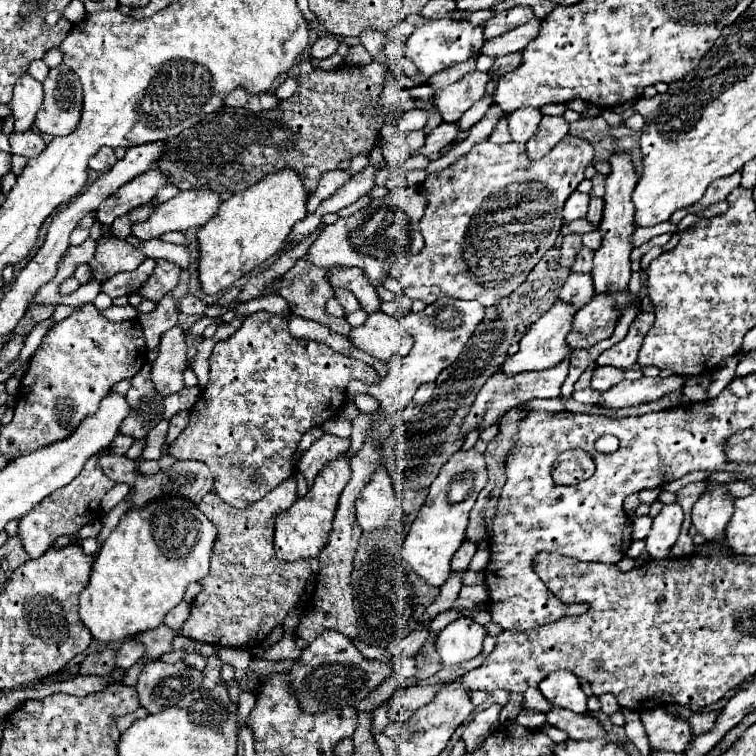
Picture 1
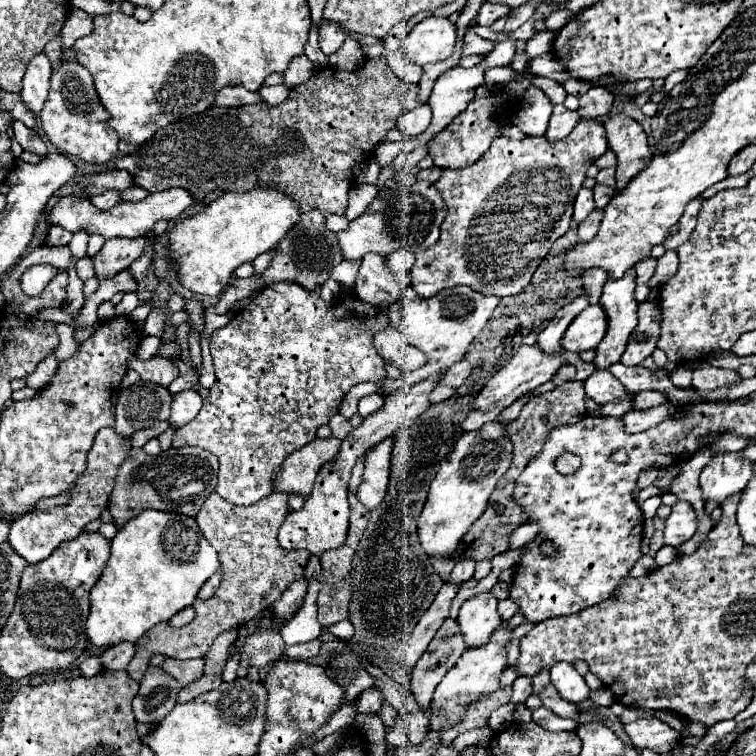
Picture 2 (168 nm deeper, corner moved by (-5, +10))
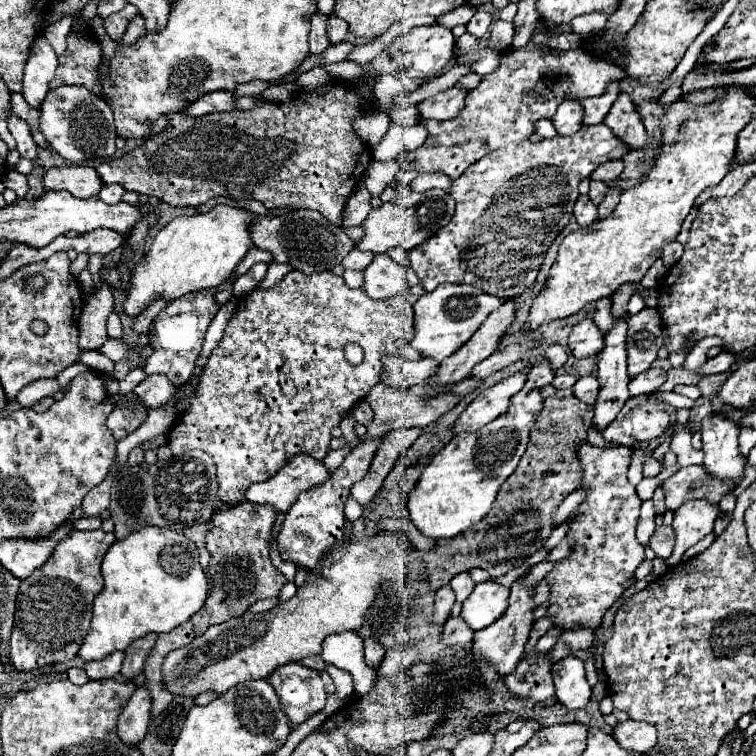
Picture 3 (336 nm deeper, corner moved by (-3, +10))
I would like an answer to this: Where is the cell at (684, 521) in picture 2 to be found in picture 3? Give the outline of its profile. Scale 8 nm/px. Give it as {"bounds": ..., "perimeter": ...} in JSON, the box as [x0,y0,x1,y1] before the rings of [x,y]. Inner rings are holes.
{"bounds":[666,500,718,566],"perimeter":[[[688,500],[674,512],[672,528],[676,532],[676,546],[672,556],[666,560],[668,566],[676,566],[690,546],[694,546],[708,532],[712,532],[716,516],[718,506],[706,504],[704,500]]]}

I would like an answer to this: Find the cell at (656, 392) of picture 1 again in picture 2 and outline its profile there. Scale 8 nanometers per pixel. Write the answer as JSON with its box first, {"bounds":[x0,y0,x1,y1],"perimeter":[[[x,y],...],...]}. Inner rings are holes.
{"bounds":[584,370,626,404],"perimeter":[[[594,370],[584,382],[584,390],[586,396],[598,404],[618,400],[622,394],[626,394],[622,384],[608,370]]]}

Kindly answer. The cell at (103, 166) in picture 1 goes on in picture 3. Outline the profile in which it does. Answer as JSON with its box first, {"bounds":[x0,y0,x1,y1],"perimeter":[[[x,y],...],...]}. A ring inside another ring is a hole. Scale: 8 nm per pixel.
{"bounds":[40,86,116,164],"perimeter":[[[58,86],[50,90],[40,106],[40,132],[52,150],[72,164],[106,160],[116,152],[112,110],[104,98],[96,96],[86,86]]]}

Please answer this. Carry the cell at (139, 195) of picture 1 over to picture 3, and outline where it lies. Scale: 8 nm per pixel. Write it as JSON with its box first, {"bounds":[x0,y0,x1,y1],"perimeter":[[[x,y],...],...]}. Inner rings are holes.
{"bounds":[44,166,102,198],"perimeter":[[[92,166],[52,168],[44,176],[44,188],[68,190],[78,198],[92,198],[92,196],[98,196],[102,188],[102,178]]]}

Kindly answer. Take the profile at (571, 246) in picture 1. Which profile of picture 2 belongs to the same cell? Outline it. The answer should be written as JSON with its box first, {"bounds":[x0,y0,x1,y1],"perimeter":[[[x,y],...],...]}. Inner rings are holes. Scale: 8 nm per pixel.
{"bounds":[578,210,604,240],"perimeter":[[[592,210],[592,214],[584,220],[584,222],[580,222],[580,226],[578,226],[578,236],[582,238],[582,240],[592,240],[594,236],[596,236],[596,232],[598,232],[598,228],[600,228],[600,216],[602,216],[604,212],[602,210]]]}

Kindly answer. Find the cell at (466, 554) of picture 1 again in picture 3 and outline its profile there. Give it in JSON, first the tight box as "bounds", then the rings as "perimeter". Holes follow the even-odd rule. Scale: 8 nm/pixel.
{"bounds":[450,572,474,602],"perimeter":[[[460,572],[458,576],[454,576],[454,578],[450,580],[450,588],[454,590],[456,600],[458,600],[458,602],[464,602],[464,600],[470,596],[470,592],[474,590],[474,582],[472,582],[472,578],[470,578],[468,572]]]}

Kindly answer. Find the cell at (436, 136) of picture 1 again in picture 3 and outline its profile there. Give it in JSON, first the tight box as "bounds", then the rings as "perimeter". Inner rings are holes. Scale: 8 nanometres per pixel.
{"bounds":[364,160,400,196],"perimeter":[[[388,160],[388,162],[372,162],[370,168],[366,170],[364,184],[370,190],[372,196],[380,196],[382,190],[396,178],[400,170],[398,160]]]}

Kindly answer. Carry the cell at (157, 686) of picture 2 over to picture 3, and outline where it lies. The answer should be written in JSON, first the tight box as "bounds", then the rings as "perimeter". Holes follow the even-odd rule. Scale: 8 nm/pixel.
{"bounds":[118,686,152,744],"perimeter":[[[138,686],[118,718],[118,734],[126,744],[136,744],[148,730],[152,720],[152,696],[144,686]]]}

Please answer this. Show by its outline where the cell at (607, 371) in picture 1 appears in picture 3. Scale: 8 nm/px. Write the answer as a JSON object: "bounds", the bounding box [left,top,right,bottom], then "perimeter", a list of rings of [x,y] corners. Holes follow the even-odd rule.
{"bounds":[628,368,666,396],"perimeter":[[[648,368],[646,372],[634,376],[628,384],[630,396],[638,396],[638,394],[650,394],[654,390],[658,390],[666,380],[666,370],[662,368]]]}

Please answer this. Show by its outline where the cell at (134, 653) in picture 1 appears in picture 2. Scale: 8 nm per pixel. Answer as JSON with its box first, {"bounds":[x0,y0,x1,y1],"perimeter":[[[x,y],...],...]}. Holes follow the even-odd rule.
{"bounds":[100,642,134,670],"perimeter":[[[120,642],[120,644],[102,652],[100,664],[106,670],[124,670],[126,664],[132,660],[132,656],[134,656],[134,644],[132,642]]]}

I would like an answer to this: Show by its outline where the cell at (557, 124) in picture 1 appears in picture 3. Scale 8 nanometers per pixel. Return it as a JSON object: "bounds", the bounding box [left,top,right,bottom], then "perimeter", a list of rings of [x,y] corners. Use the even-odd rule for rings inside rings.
{"bounds":[552,100,582,136],"perimeter":[[[564,100],[558,106],[552,124],[558,136],[572,136],[582,126],[582,106],[576,100]]]}

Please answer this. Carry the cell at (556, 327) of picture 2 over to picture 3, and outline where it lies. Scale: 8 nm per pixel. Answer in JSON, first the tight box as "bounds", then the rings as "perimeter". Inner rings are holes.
{"bounds":[410,360,554,538],"perimeter":[[[550,360],[534,364],[522,392],[514,394],[508,412],[486,424],[476,432],[462,432],[454,436],[426,466],[416,488],[410,494],[410,516],[414,526],[428,538],[452,538],[470,526],[478,524],[492,508],[500,484],[516,470],[534,418],[542,410],[542,396],[538,390],[554,380]]]}

